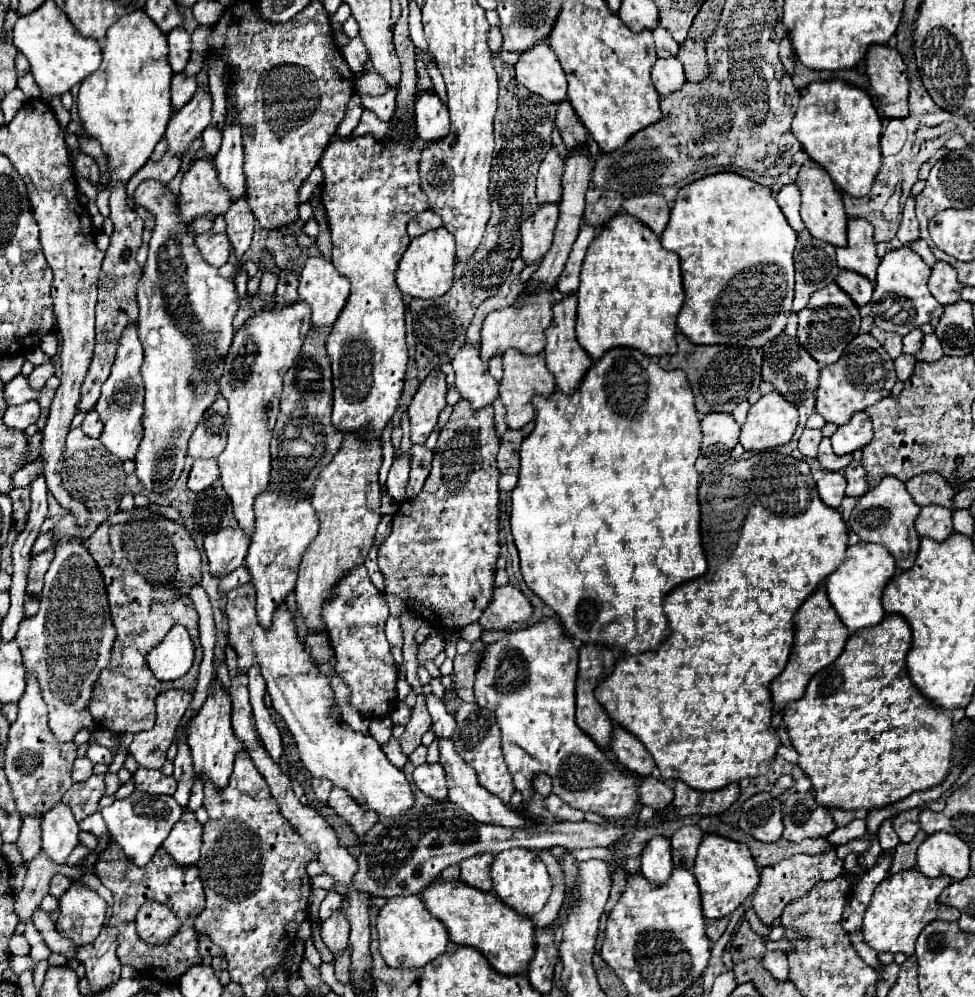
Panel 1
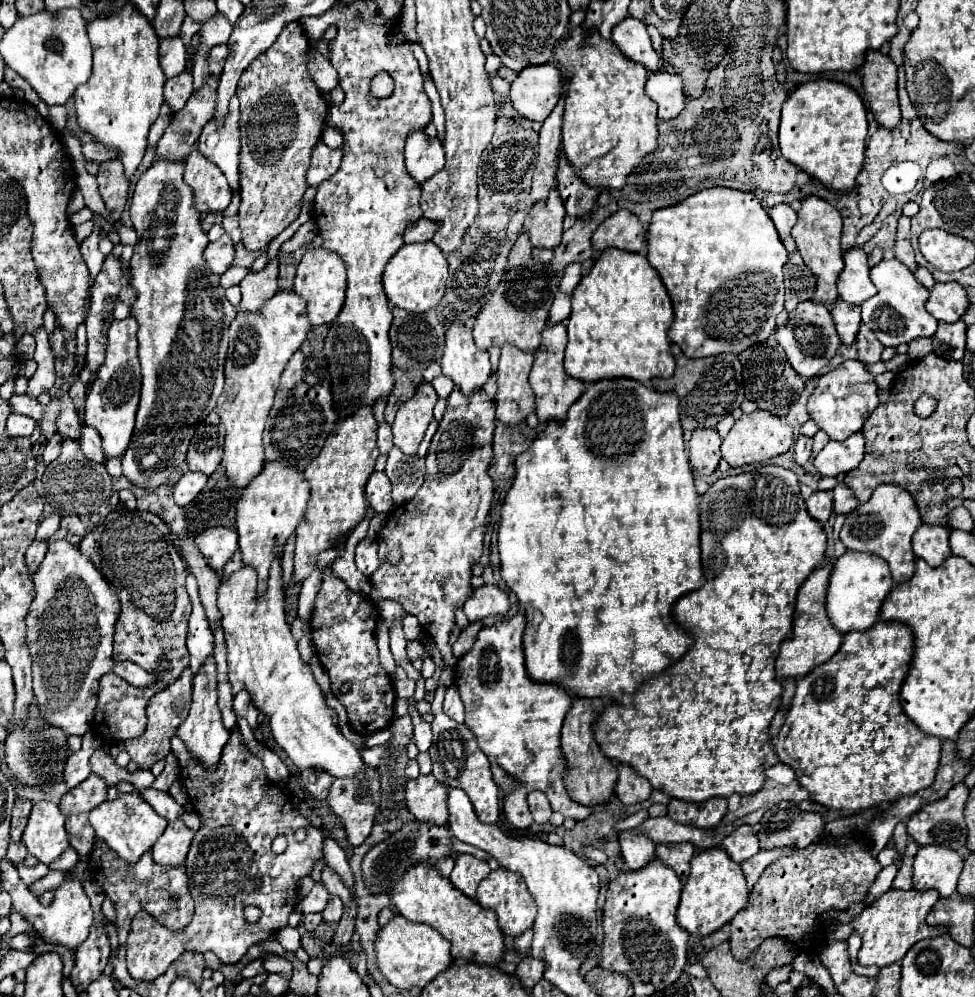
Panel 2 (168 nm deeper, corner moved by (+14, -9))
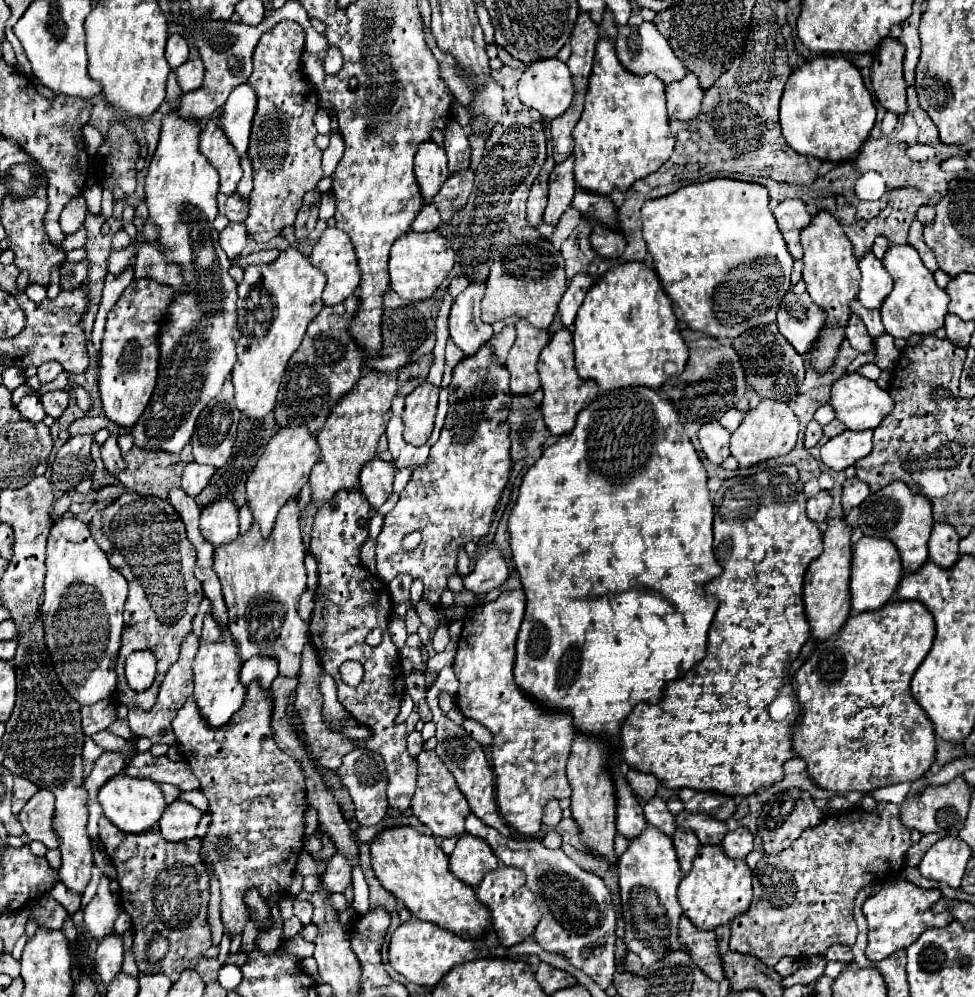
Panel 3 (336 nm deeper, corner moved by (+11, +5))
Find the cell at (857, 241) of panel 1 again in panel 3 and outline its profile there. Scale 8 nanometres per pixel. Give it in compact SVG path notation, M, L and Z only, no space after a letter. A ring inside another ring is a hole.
M867 253L859 261L859 269L861 269L863 277L859 283L857 299L867 309L881 309L883 301L887 299L887 293L891 293L891 289L893 289L891 275L885 271L883 263L873 253Z

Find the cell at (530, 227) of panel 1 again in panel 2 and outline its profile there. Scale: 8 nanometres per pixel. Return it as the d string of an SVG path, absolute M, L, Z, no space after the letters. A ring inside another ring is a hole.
M556 189L550 191L544 203L534 203L524 219L522 231L528 235L532 247L554 249L562 239L562 219L566 209Z

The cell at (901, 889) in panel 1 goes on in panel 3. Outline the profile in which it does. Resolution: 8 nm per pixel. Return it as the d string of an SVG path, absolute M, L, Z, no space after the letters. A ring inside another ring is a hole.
M887 879L879 893L869 897L863 905L863 913L869 923L869 943L867 943L867 959L877 963L899 949L907 949L911 943L919 939L919 935L931 927L945 927L953 921L949 911L939 915L931 913L931 905L941 899L939 889L919 889L917 885L904 879Z

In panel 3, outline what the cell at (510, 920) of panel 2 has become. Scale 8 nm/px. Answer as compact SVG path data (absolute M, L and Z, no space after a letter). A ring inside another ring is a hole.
M499 865L495 871L491 871L483 877L475 895L477 895L479 903L489 909L493 929L497 931L499 943L503 947L513 947L513 945L525 941L535 931L535 927L541 919L541 911L535 903L535 895L529 891L529 887L525 883L525 873L521 869Z

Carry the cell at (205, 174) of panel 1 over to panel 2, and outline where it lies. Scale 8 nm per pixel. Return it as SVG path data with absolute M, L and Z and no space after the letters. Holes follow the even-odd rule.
M192 151L184 161L184 167L184 183L192 187L194 207L200 213L224 211L232 197L224 173L204 155L200 155L200 151Z

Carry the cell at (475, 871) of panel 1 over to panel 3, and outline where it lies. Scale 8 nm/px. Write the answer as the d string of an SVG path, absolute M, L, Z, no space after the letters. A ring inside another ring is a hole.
M469 833L457 839L457 847L449 857L451 873L457 879L463 879L469 887L477 887L491 869L497 869L497 865L499 859L491 847L483 839Z

